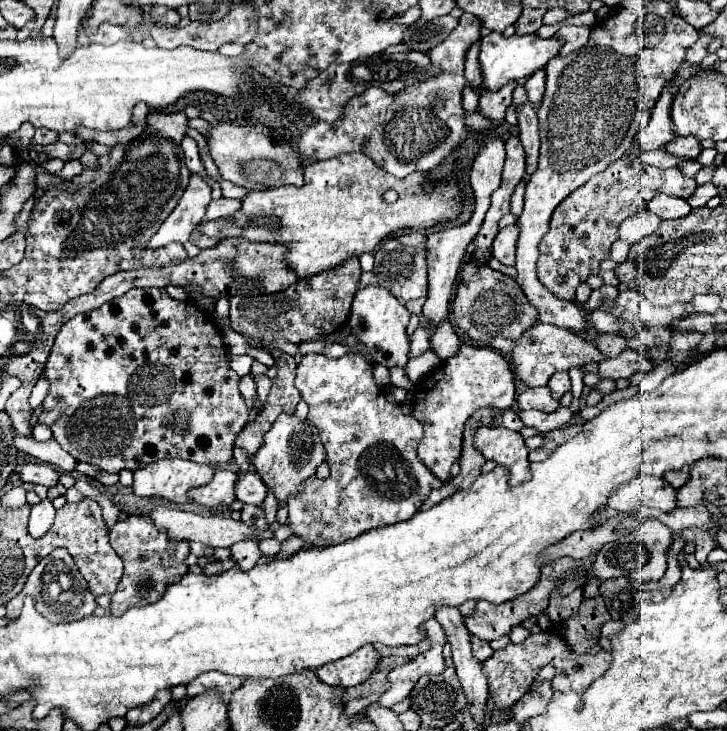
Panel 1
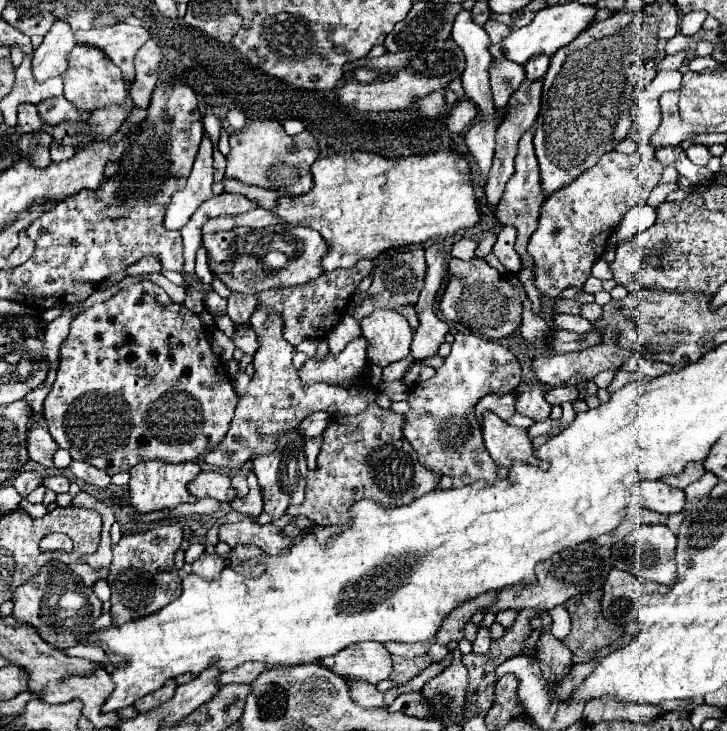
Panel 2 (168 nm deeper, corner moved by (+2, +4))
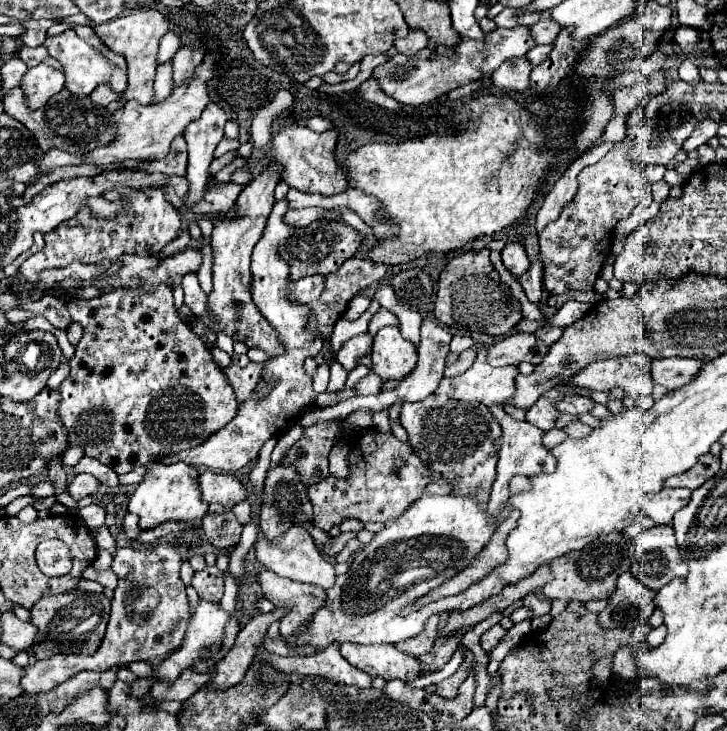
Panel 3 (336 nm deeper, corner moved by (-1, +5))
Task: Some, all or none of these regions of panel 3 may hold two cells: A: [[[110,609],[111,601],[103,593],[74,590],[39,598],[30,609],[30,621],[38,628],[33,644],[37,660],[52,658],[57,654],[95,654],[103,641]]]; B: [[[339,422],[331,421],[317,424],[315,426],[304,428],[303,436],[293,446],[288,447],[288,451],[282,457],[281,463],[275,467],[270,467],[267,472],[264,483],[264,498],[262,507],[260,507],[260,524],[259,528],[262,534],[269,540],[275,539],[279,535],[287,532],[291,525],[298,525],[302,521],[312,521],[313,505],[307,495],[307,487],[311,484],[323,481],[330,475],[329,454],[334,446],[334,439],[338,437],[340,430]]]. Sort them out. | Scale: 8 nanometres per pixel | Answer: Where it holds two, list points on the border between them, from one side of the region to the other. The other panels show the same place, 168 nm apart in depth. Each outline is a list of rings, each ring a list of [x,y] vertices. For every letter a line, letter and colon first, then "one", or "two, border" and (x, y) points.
A: one
B: two, border (281, 463), (291, 464), (306, 487)

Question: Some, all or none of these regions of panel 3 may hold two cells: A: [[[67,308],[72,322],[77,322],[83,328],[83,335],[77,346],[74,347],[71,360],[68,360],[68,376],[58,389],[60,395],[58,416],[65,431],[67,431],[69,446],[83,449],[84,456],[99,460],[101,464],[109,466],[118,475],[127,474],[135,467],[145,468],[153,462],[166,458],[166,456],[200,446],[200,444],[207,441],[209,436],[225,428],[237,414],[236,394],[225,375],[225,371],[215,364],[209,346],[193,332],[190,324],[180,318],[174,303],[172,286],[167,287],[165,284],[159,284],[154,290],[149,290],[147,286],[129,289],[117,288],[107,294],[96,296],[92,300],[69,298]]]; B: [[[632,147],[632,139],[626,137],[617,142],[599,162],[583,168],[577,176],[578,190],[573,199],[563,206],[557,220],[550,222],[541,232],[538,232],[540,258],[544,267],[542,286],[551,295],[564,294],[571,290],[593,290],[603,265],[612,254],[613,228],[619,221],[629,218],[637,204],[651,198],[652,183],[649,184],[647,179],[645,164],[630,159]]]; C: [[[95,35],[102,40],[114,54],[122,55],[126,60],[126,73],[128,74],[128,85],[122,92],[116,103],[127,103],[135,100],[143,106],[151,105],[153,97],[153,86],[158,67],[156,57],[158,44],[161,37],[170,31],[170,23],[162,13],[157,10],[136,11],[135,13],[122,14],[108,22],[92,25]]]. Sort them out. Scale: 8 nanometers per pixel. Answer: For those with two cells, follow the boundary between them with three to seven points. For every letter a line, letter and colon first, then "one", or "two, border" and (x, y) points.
A: one
B: one
C: one

